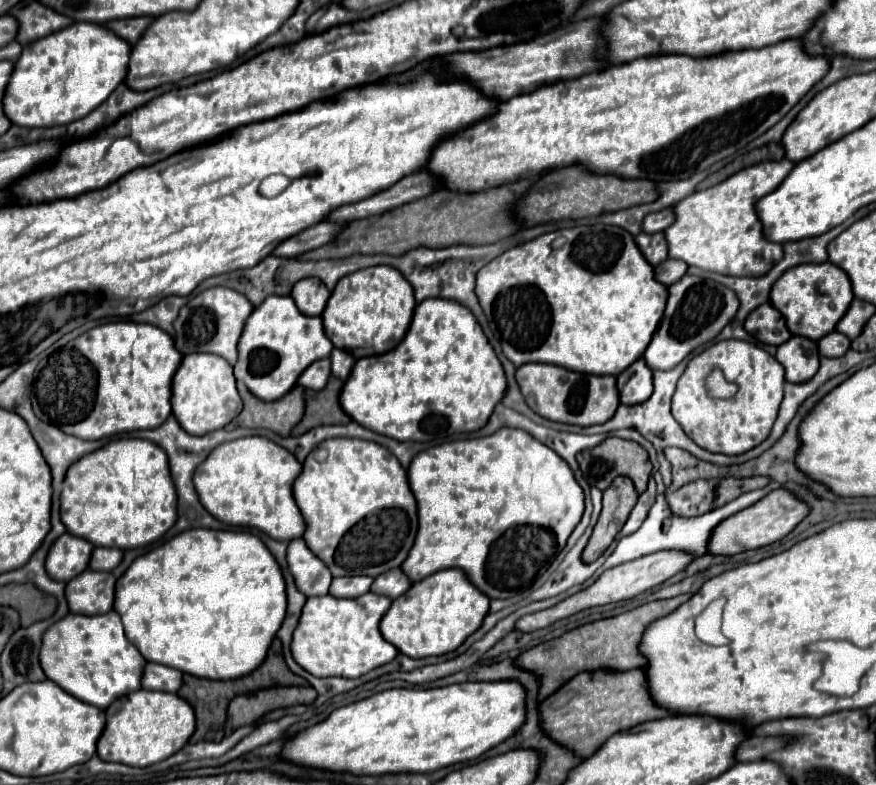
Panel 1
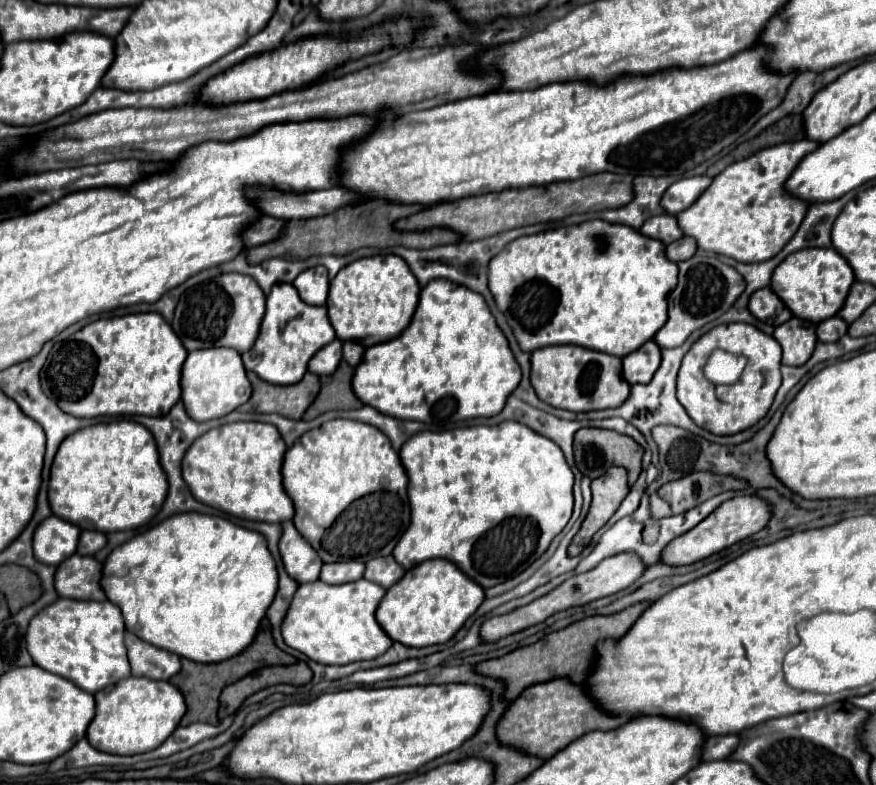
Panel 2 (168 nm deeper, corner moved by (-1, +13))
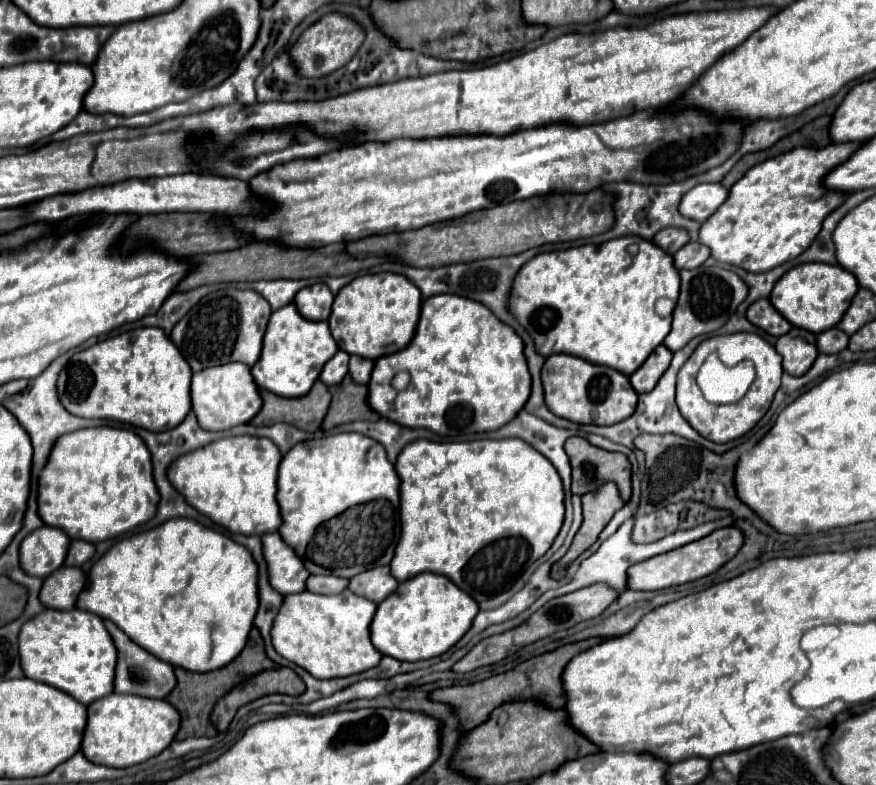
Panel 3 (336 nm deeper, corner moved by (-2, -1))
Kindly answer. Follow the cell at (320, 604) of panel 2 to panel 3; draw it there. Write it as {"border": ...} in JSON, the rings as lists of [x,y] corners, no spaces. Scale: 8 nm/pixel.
{"border":[[[303,591],[297,595],[285,595],[281,611],[271,629],[275,651],[287,661],[307,669],[317,679],[347,677],[363,673],[379,665],[383,655],[373,647],[369,639],[369,625],[377,605],[351,593],[317,595]]]}

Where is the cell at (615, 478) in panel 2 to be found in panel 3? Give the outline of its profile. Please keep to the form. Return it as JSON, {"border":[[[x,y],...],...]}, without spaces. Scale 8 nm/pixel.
{"border":[[[605,483],[597,491],[591,491],[581,497],[583,499],[583,525],[579,533],[573,539],[571,549],[565,553],[561,561],[557,561],[551,569],[553,579],[563,579],[567,573],[567,567],[585,551],[589,549],[599,533],[605,529],[605,525],[613,519],[613,515],[625,505],[625,501],[619,495],[619,489],[615,483]]]}

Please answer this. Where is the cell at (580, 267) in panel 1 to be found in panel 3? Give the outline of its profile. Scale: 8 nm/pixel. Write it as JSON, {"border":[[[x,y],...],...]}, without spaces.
{"border":[[[619,237],[603,245],[587,243],[575,249],[535,255],[513,279],[509,291],[509,311],[515,321],[527,329],[539,355],[549,357],[553,353],[571,353],[591,363],[607,365],[631,375],[669,333],[671,319],[655,313],[655,301],[659,297],[669,297],[673,301],[679,297],[679,271],[673,267],[673,257],[663,253],[663,249],[655,247],[651,241],[639,237]]]}

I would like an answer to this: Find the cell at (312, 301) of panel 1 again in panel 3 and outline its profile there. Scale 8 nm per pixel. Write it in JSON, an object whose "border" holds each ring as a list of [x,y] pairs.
{"border":[[[315,283],[301,289],[295,295],[295,305],[299,313],[309,321],[325,321],[331,315],[333,293],[325,283]]]}

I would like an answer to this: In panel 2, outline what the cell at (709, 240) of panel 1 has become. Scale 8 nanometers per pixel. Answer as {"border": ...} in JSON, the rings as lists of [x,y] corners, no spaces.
{"border":[[[812,139],[780,143],[728,165],[714,177],[710,189],[690,209],[678,215],[680,229],[684,235],[694,237],[700,249],[742,263],[760,263],[774,257],[794,237],[808,211],[808,203],[786,193],[784,183],[796,165],[818,147],[820,143]]]}

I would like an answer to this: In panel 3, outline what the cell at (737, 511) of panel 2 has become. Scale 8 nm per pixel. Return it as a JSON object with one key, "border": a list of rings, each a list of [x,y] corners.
{"border":[[[723,527],[713,531],[711,535],[693,541],[689,545],[683,545],[679,549],[673,549],[669,553],[651,557],[643,563],[635,563],[635,567],[631,567],[629,573],[629,589],[637,589],[637,591],[657,591],[657,589],[665,589],[665,587],[673,587],[673,585],[681,585],[687,581],[695,581],[701,579],[705,575],[715,573],[723,563],[727,563],[729,559],[735,557],[735,553],[741,549],[743,545],[743,533],[737,527]]]}

